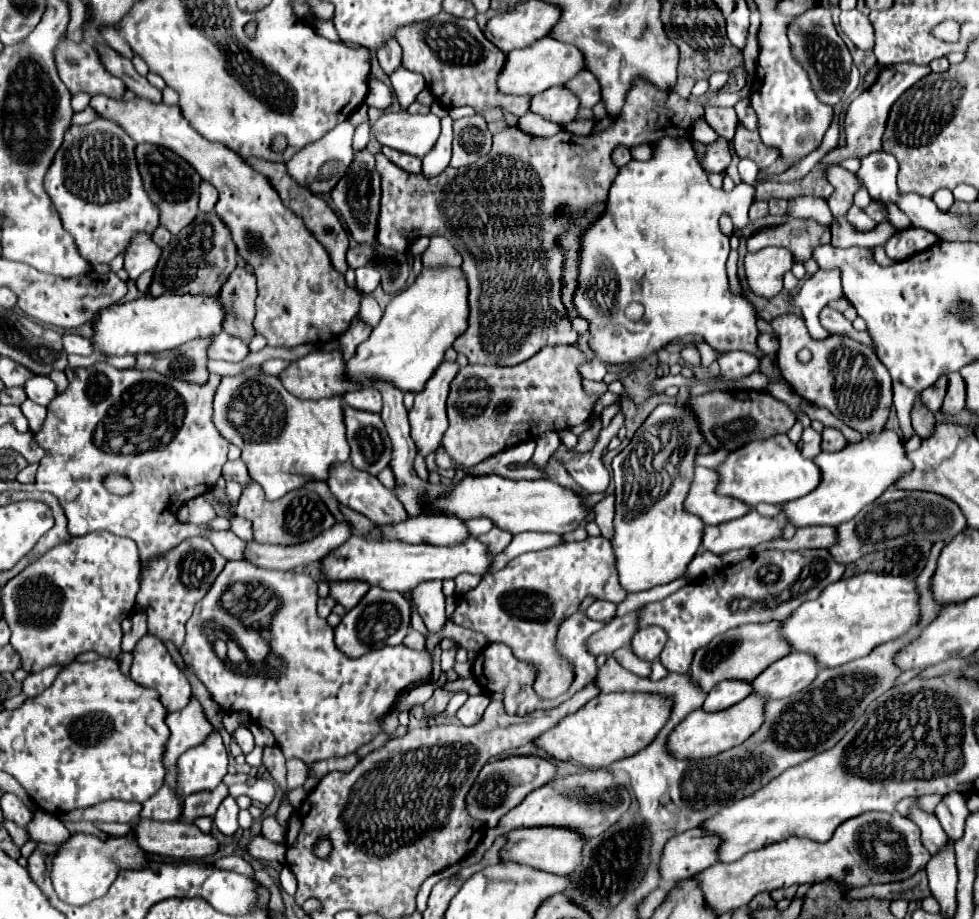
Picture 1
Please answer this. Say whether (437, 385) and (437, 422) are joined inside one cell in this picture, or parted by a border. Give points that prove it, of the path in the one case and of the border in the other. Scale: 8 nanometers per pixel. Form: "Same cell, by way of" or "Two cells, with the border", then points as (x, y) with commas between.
Same cell, by way of (437, 410)

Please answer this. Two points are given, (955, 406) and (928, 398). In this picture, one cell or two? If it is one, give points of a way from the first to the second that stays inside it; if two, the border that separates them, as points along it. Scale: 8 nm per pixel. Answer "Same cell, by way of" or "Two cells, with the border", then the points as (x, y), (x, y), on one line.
Two cells, with the border (941, 409), (948, 387), (947, 375)

